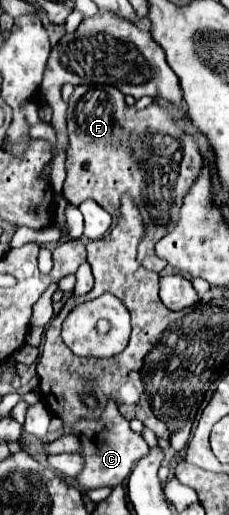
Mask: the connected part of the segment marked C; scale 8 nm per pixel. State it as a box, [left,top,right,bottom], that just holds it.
[65,402,149,490]

